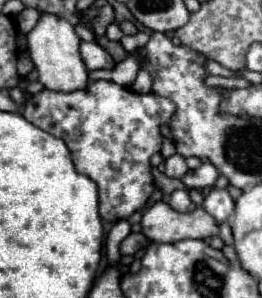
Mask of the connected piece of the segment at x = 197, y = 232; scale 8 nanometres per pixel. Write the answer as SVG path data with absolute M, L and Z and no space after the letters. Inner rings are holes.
M154 203L142 217L142 233L156 243L176 243L182 239L210 239L220 237L224 245L232 245L232 231L228 221L218 223L204 207L188 213L174 211L168 203Z

